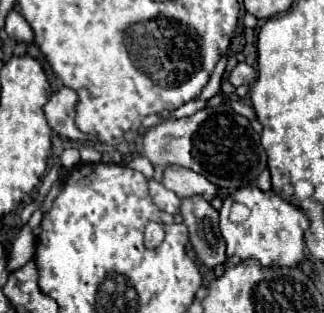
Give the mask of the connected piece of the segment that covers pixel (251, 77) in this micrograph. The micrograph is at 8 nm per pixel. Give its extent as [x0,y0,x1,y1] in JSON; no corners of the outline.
[230,62,256,86]

